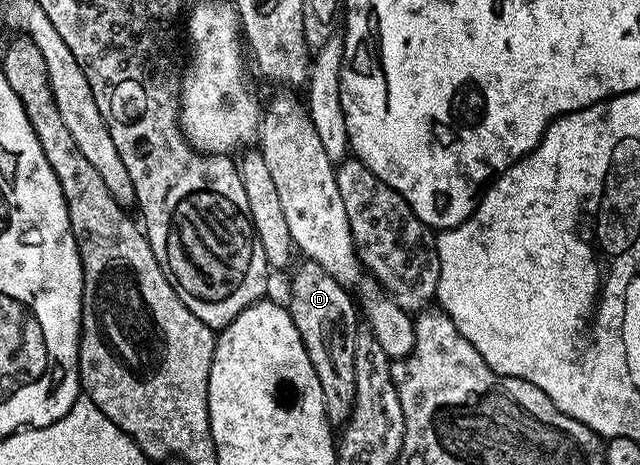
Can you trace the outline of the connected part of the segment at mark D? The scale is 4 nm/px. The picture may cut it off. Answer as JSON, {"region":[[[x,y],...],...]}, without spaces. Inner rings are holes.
{"region":[[[304,259],[301,265],[297,264],[291,270],[292,273],[292,294],[286,300],[286,308],[292,317],[294,327],[298,327],[298,335],[306,347],[306,355],[310,355],[310,363],[314,367],[314,375],[318,375],[318,383],[322,383],[322,399],[324,410],[327,413],[329,425],[338,429],[348,421],[350,411],[353,407],[353,399],[356,397],[354,387],[354,339],[360,328],[360,317],[358,305],[355,298],[350,297],[351,293],[347,286],[344,286],[327,271],[322,271],[318,263]]]}

